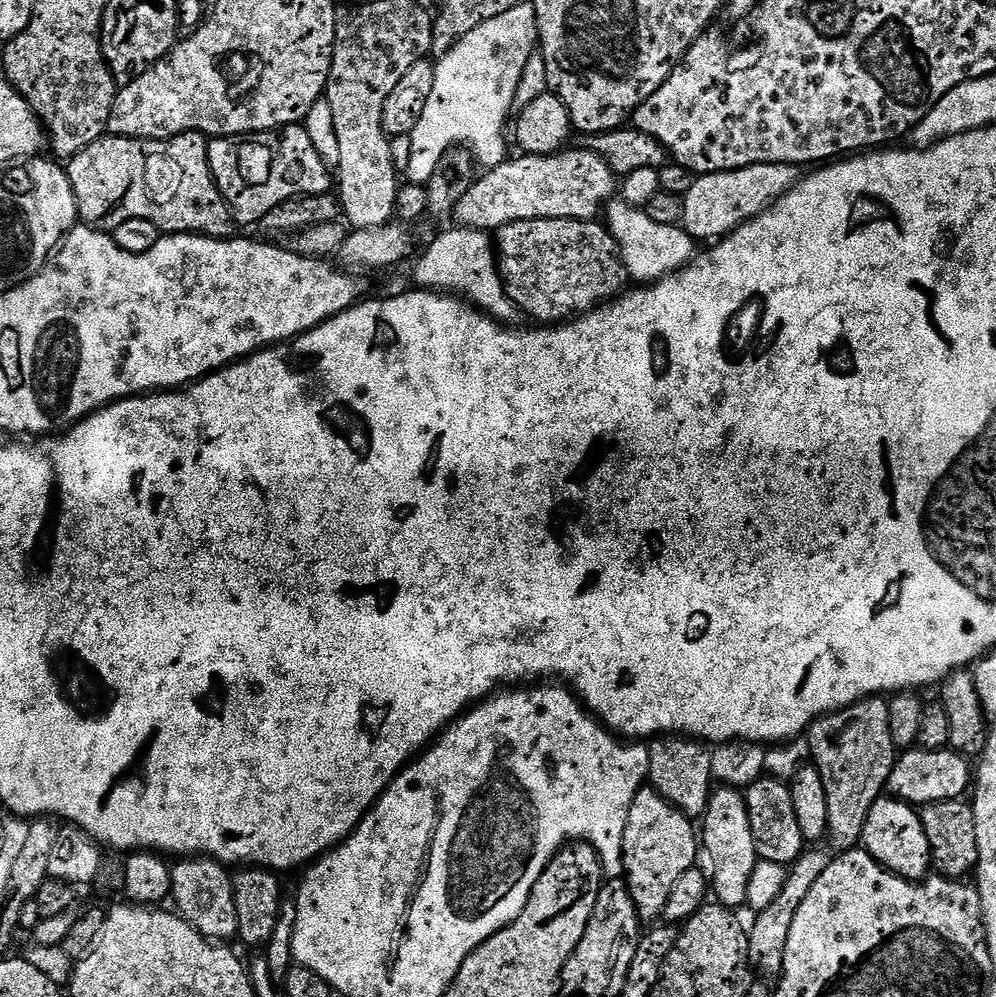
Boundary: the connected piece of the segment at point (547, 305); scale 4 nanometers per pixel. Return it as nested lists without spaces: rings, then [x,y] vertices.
[[[542,218],[510,222],[495,233],[494,252],[509,300],[544,326],[582,316],[613,299],[625,287],[620,247],[607,227],[596,220]]]

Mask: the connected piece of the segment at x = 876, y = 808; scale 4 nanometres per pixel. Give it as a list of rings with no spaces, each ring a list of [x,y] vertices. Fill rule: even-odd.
[[[881,798],[874,802],[864,819],[862,848],[883,868],[907,880],[923,881],[933,867],[930,842],[926,838],[919,811],[913,805],[895,798]]]

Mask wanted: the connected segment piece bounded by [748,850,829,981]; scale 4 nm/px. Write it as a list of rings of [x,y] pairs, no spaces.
[[[805,851],[803,856],[790,865],[787,869],[788,877],[780,888],[780,893],[765,906],[760,912],[760,917],[753,922],[748,932],[748,955],[751,963],[765,976],[766,979],[775,981],[784,971],[784,951],[786,950],[786,938],[790,934],[790,926],[794,922],[794,914],[798,914],[798,906],[810,894],[810,886],[822,878],[822,870],[826,870],[829,857],[820,852]]]

